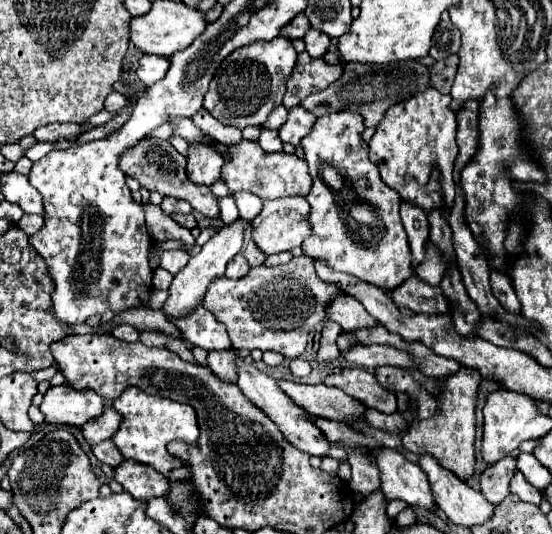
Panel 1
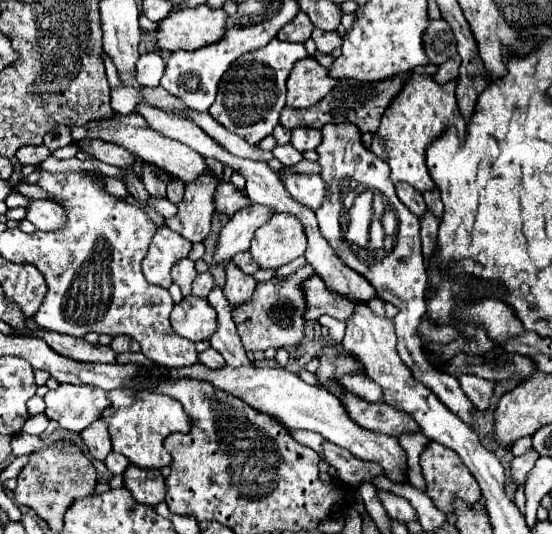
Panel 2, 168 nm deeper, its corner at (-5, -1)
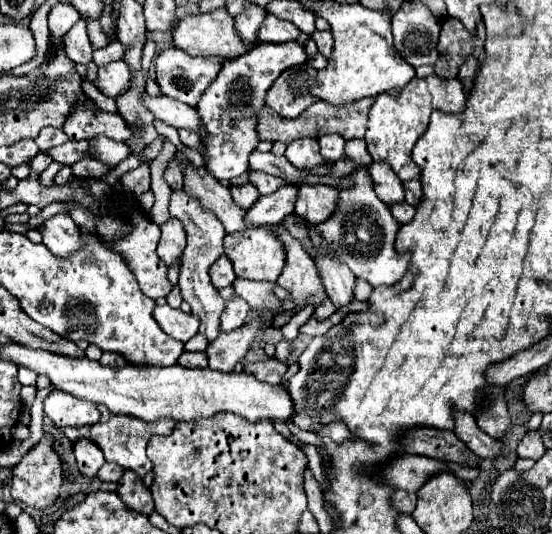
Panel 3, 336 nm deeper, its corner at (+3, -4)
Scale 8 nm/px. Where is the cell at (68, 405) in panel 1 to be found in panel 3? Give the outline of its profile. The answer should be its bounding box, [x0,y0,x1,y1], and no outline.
[45,390,99,426]

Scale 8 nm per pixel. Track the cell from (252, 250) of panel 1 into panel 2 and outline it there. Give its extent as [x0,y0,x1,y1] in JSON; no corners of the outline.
[233,251,259,275]

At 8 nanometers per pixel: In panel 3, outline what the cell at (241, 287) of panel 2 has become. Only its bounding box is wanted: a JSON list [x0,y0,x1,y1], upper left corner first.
[221,296,249,332]

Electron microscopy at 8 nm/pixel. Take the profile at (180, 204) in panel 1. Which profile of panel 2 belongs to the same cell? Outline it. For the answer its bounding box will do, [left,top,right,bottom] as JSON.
[167,179,183,205]

